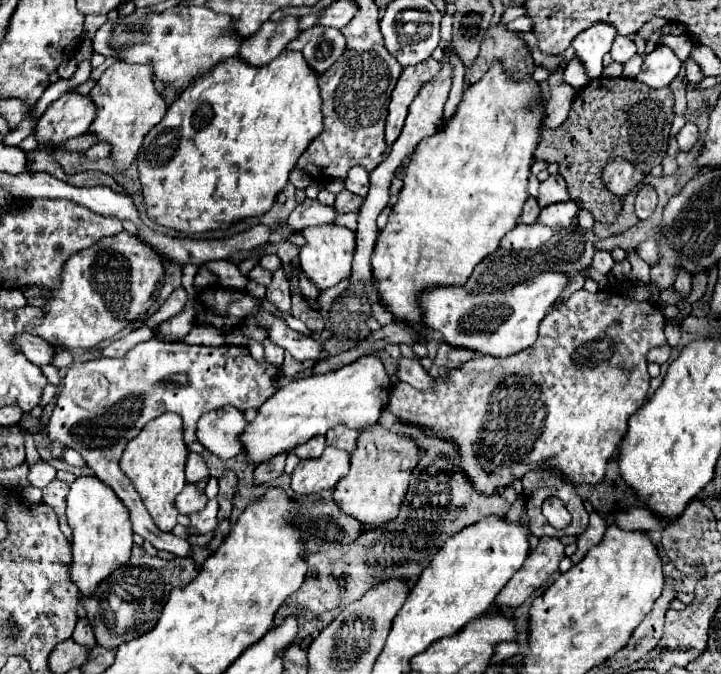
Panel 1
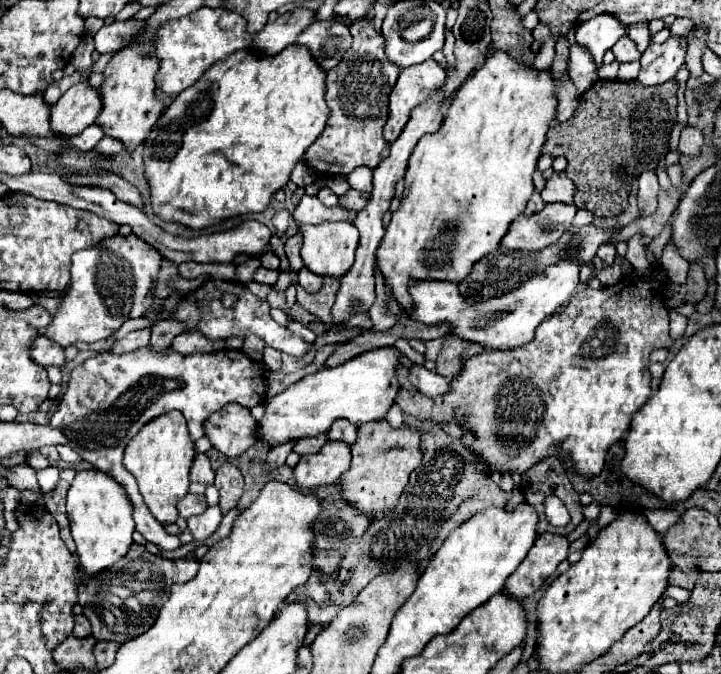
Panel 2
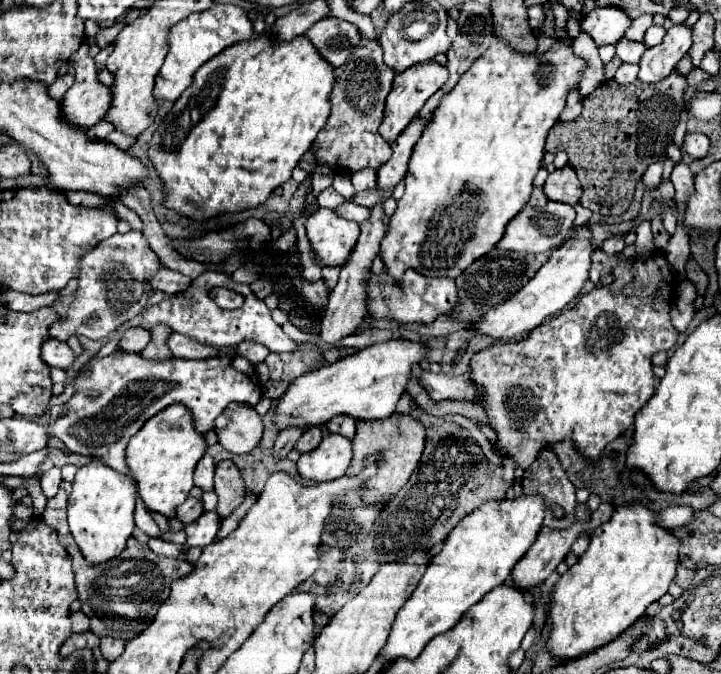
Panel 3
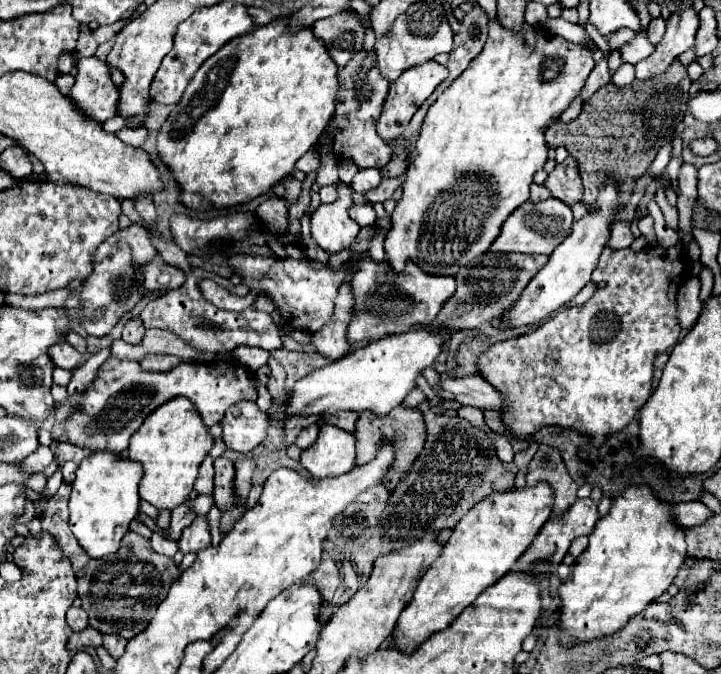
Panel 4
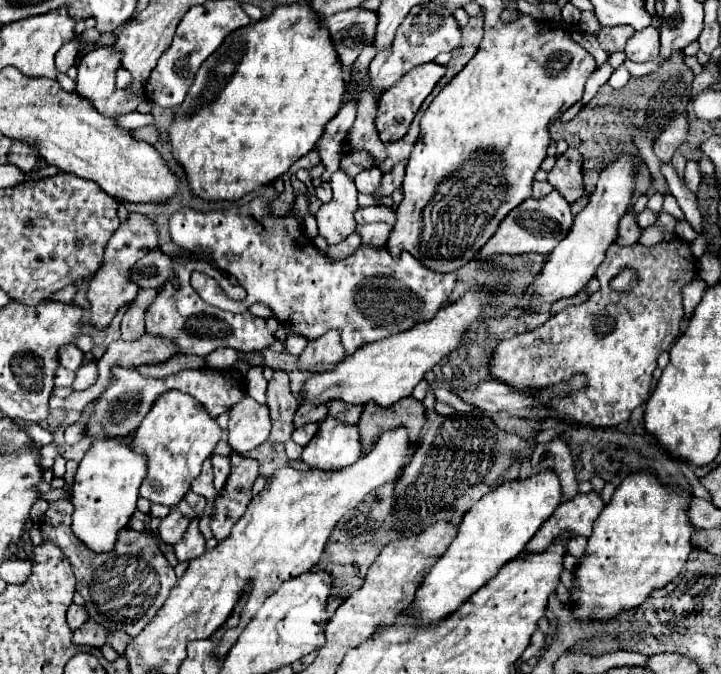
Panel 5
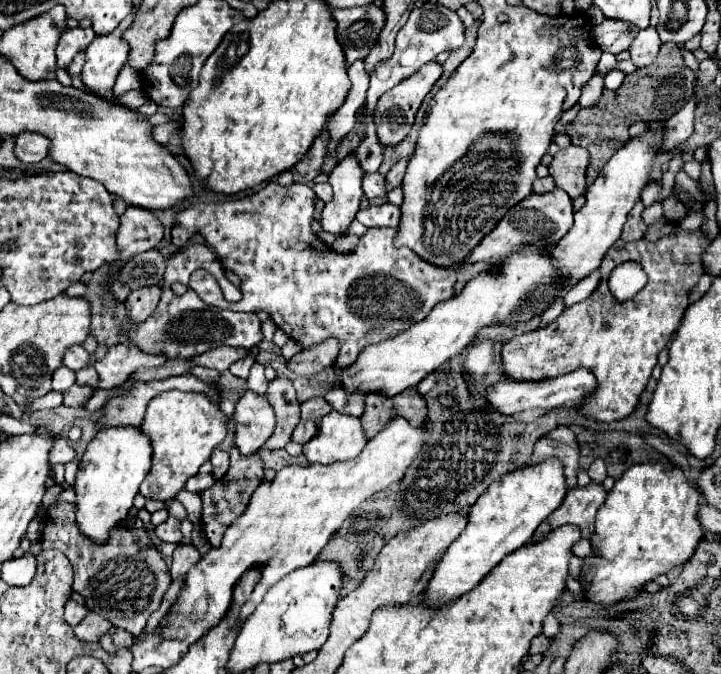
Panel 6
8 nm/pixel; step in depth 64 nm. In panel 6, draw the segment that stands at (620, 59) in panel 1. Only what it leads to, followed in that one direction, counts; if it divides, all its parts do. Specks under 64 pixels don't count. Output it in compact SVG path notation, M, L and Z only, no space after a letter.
M648 26L648 28L640 30L630 46L630 56L632 56L632 62L636 64L636 68L644 68L648 64L654 64L658 50L660 50L660 44L662 42L658 38L656 28Z

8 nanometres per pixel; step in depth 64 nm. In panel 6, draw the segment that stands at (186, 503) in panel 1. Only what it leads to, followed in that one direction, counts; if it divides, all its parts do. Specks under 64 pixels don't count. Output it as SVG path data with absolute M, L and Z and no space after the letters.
M170 516L166 522L162 522L160 526L156 526L154 532L156 532L156 536L162 542L174 542L174 544L178 544L180 538L182 538L182 534L180 534L180 520L174 518L174 516Z

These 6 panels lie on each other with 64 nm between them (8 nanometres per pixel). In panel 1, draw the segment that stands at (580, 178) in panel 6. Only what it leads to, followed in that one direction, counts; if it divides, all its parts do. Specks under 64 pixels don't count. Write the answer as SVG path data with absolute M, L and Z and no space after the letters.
M560 174L548 176L548 180L544 180L540 184L540 194L538 194L540 206L550 206L554 202L568 202L568 200L570 200L570 194L568 194L566 182L562 180Z

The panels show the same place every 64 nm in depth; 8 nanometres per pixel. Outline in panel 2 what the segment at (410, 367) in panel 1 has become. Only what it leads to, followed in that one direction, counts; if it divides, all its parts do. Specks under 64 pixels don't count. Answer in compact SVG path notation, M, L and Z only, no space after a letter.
M414 366L410 368L410 382L424 394L424 396L444 396L450 392L450 380L426 370L424 366Z

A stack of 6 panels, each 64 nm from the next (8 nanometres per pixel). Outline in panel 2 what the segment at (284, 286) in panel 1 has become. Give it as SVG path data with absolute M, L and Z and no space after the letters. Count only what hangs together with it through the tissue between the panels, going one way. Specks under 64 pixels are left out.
M272 290L270 294L268 294L268 298L266 298L268 302L270 302L270 306L272 308L282 308L288 316L290 316L290 308L286 306L286 302L284 302L284 292L276 292L276 290Z

